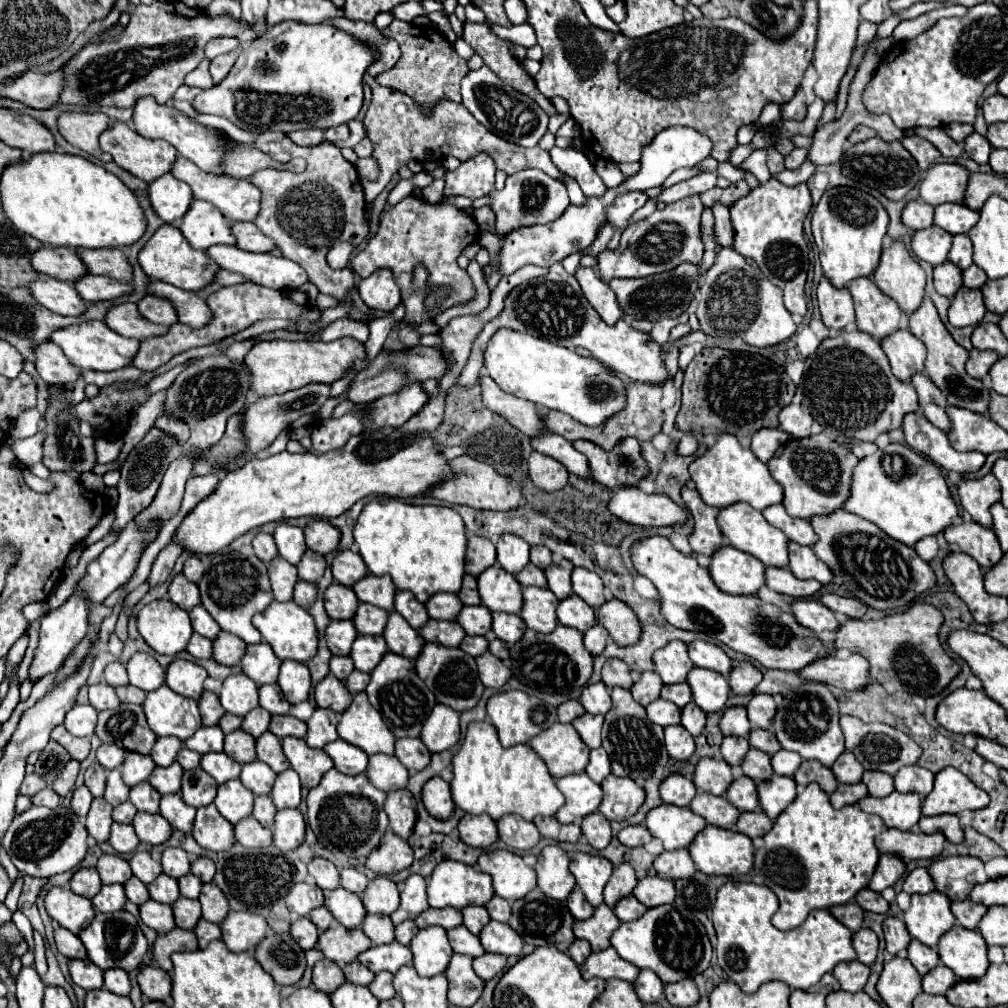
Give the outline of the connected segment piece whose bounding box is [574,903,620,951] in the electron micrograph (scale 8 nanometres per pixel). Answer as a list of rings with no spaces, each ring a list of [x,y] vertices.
[[[602,903],[596,907],[590,919],[574,923],[574,935],[578,939],[586,939],[592,945],[592,951],[602,951],[610,947],[610,937],[618,927],[620,927],[620,919],[606,903]]]

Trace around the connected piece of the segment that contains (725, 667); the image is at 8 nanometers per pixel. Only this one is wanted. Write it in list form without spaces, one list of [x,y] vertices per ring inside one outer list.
[[[700,639],[692,641],[688,645],[688,655],[696,667],[718,671],[724,677],[728,677],[728,673],[732,671],[732,659],[714,643],[700,641]]]

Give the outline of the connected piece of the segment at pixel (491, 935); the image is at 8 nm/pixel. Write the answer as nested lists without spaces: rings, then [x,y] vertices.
[[[490,921],[480,931],[480,941],[486,951],[500,953],[500,955],[520,955],[524,941],[520,941],[520,935],[508,925],[500,921]]]

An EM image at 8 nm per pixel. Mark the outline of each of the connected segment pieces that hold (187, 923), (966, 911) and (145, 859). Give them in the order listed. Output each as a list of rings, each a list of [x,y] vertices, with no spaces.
[[[180,897],[172,905],[172,909],[174,909],[174,917],[176,917],[176,927],[180,927],[180,929],[194,929],[202,917],[200,901],[194,901],[194,899]]]
[[[966,899],[966,901],[954,901],[954,903],[952,903],[952,913],[956,915],[958,923],[960,923],[962,927],[966,927],[966,929],[976,929],[986,911],[988,911],[988,909],[986,909],[984,905],[972,903],[972,901],[968,901],[968,899]]]
[[[138,851],[134,853],[134,857],[130,859],[130,867],[132,867],[132,873],[144,881],[146,885],[152,883],[160,873],[162,873],[162,865],[160,861],[152,859],[152,855],[148,851]]]

